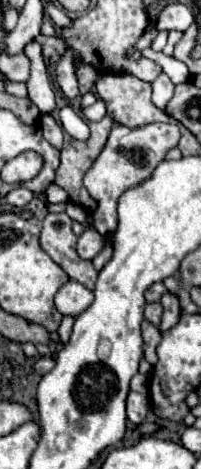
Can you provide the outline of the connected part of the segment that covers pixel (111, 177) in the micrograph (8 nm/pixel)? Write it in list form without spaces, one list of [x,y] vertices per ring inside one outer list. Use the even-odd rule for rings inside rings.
[[[150,123],[136,129],[114,125],[100,157],[84,175],[84,187],[98,203],[98,209],[94,211],[94,227],[98,229],[100,235],[112,235],[112,231],[116,231],[116,199],[128,187],[134,187],[136,183],[148,179],[148,175],[164,159],[166,151],[176,147],[178,141],[180,141],[180,131],[174,123]]]

